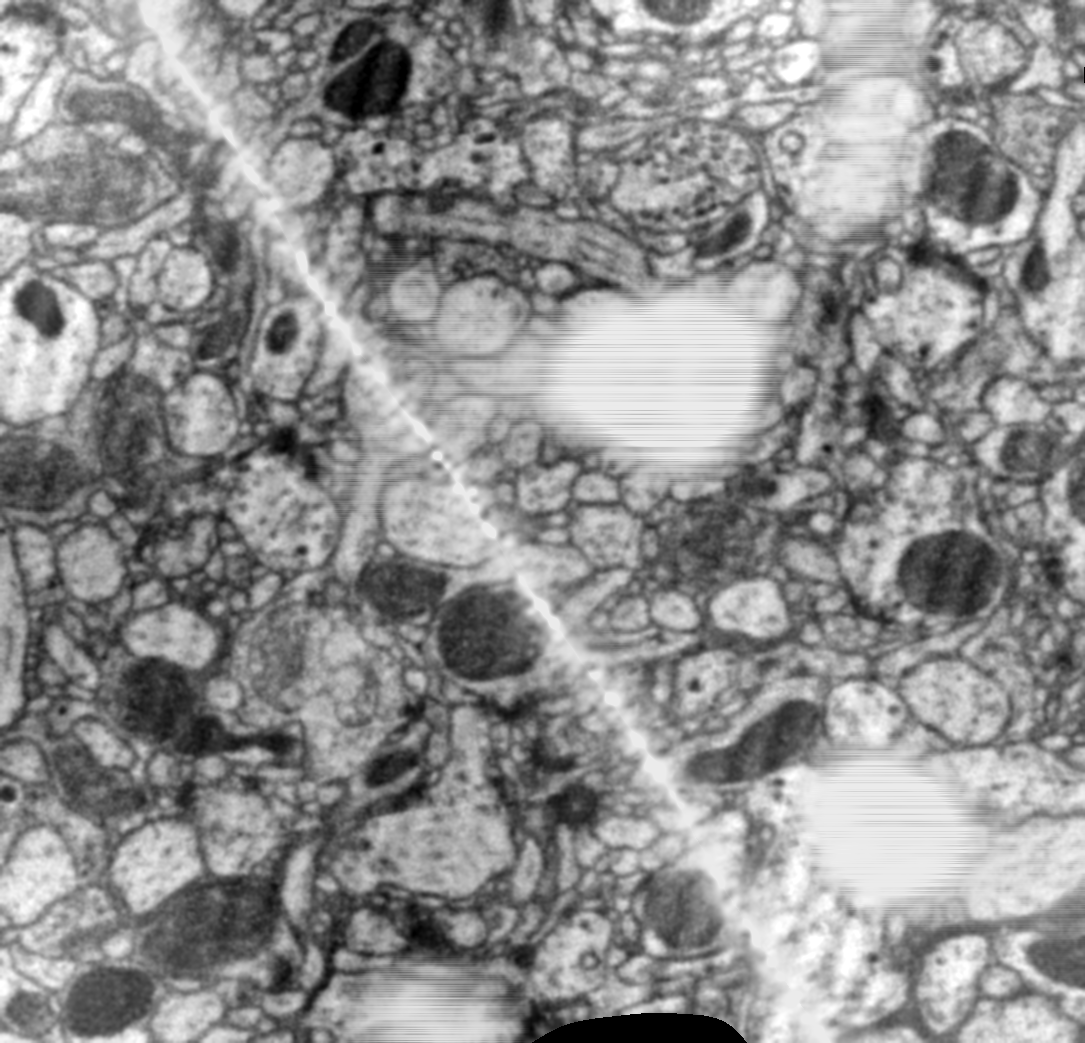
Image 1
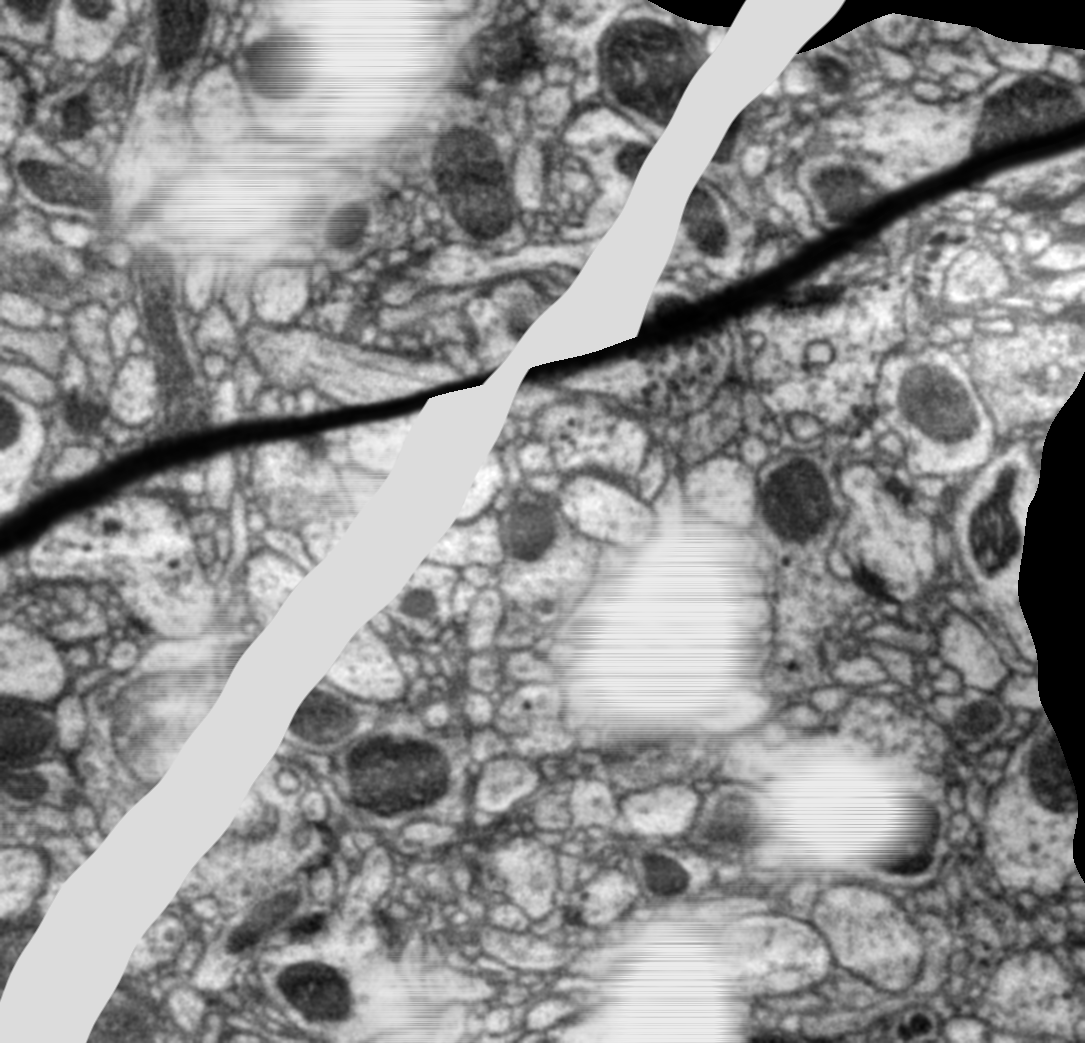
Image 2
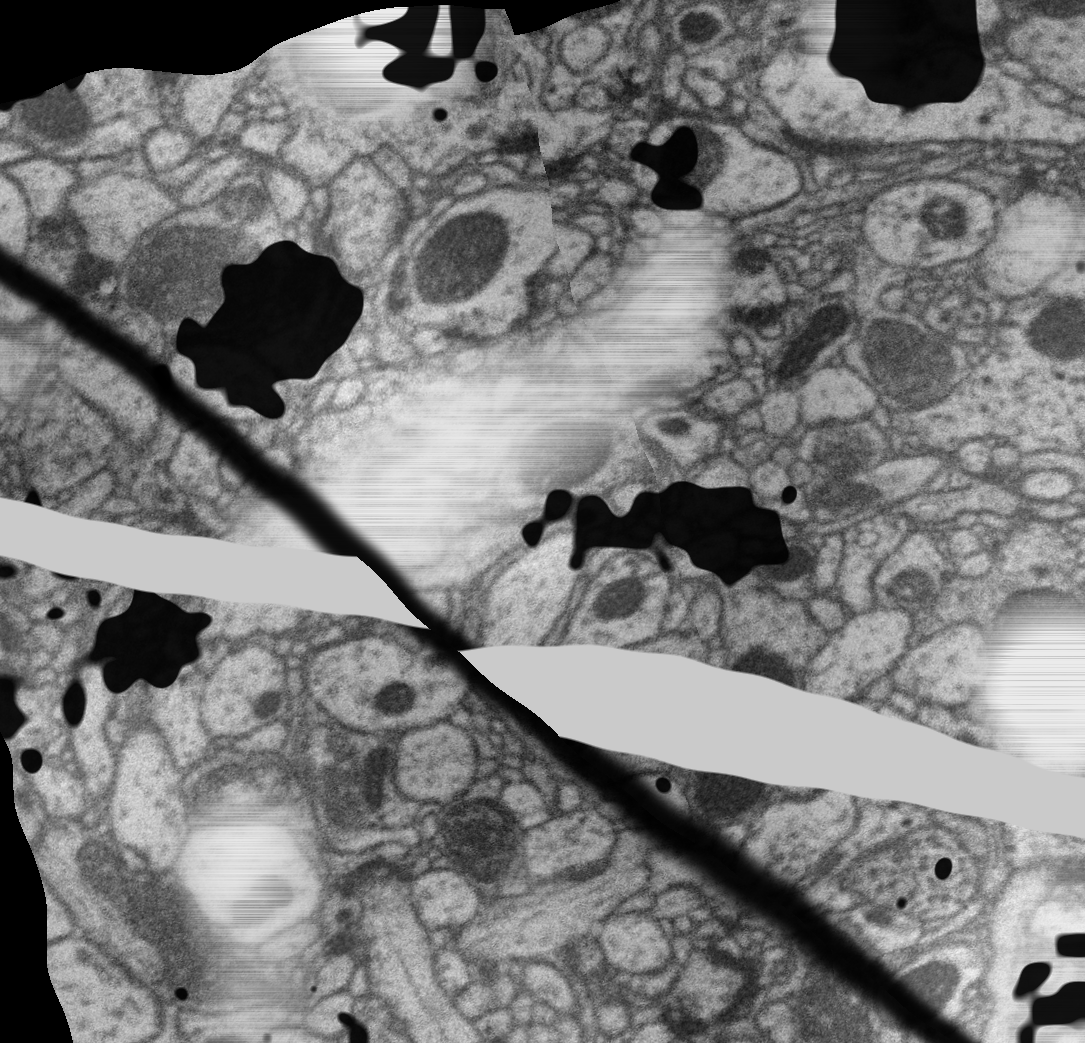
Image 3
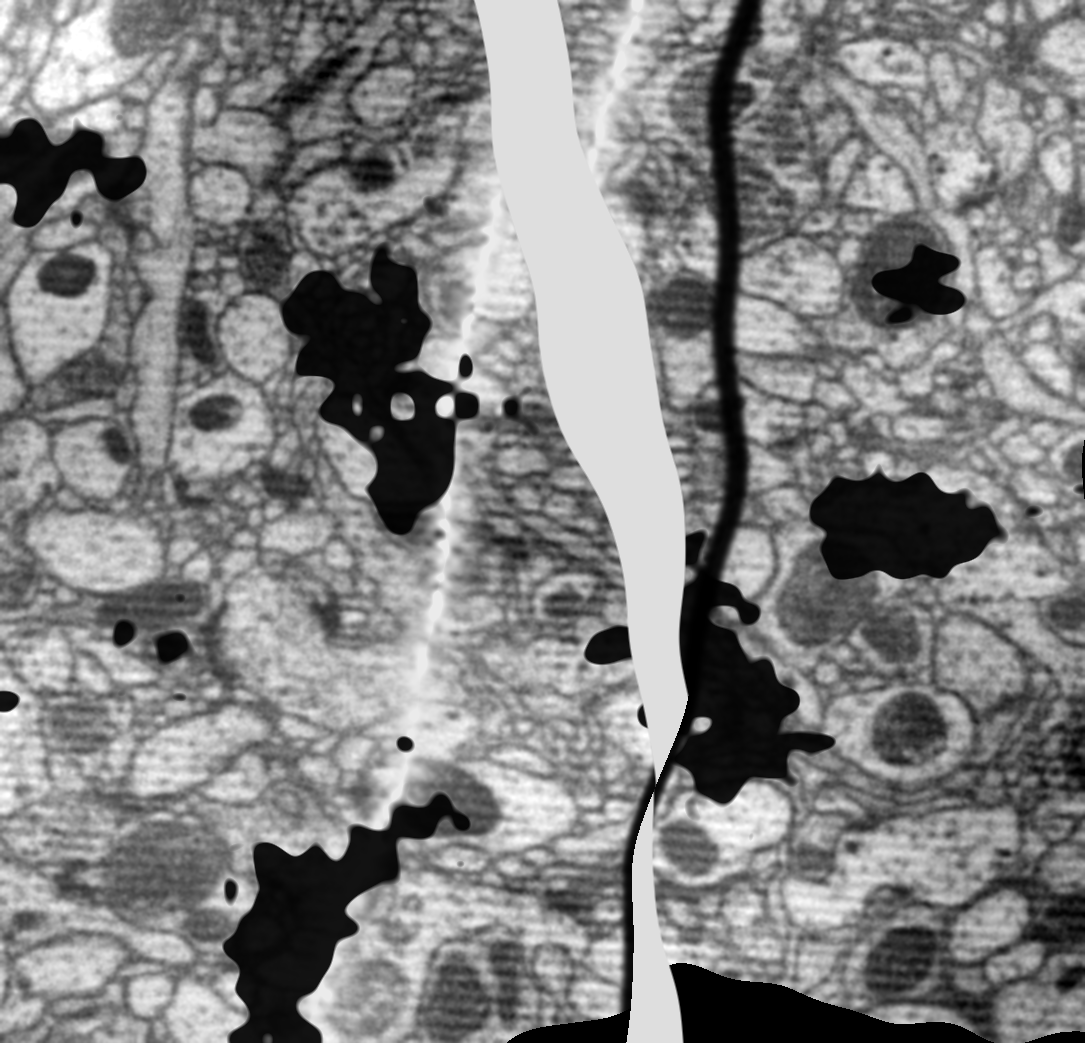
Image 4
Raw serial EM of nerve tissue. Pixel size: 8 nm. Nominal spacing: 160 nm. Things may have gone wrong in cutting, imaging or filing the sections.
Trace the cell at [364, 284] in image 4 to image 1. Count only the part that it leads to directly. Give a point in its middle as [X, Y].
[415, 292]

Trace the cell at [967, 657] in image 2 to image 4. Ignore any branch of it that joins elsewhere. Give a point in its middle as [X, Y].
[1057, 376]

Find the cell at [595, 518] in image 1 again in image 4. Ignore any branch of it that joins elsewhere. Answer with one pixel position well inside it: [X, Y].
[564, 509]

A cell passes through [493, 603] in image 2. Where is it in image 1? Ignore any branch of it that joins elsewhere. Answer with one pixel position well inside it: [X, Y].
[522, 450]

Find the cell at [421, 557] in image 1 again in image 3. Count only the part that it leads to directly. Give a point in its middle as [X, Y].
[529, 596]

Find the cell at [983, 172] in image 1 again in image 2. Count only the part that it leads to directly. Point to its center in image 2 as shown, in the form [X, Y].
[929, 400]

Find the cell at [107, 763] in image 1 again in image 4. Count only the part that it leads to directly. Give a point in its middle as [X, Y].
[43, 658]

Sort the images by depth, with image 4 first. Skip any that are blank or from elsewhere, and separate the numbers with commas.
4, 3, 2, 1

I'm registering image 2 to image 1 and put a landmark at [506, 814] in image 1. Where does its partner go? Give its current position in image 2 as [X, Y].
[391, 962]

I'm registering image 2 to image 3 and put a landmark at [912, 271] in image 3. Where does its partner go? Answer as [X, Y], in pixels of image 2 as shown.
[746, 915]

